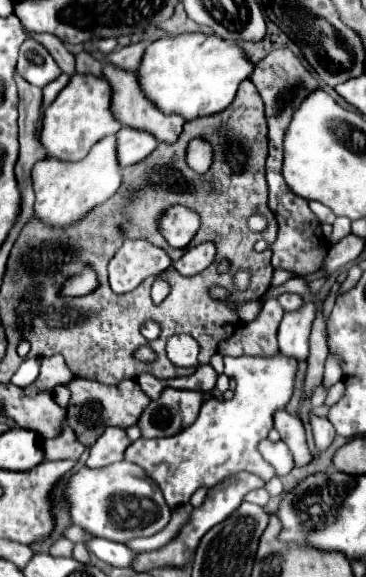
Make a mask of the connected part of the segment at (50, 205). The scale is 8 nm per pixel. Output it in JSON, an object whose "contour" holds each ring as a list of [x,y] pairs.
{"contour":[[[116,137],[100,139],[90,153],[76,163],[62,163],[58,159],[42,159],[32,169],[32,185],[36,193],[34,217],[52,227],[72,227],[80,223],[94,207],[106,203],[120,187],[120,167],[116,163]]]}

